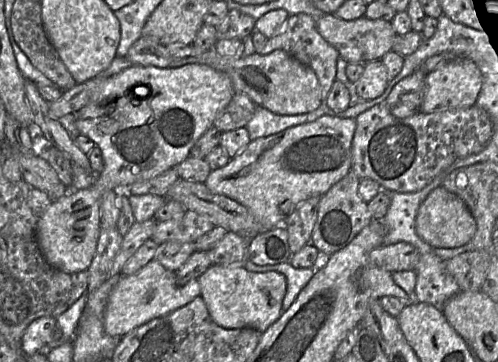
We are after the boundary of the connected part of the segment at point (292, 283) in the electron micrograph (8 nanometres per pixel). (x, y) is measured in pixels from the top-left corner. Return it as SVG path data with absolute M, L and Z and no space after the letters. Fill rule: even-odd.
M246 260L243 267L249 272L268 272L274 271L285 276L287 289L282 302L282 311L286 311L294 302L300 291L307 285L314 275L314 268L296 269L289 262L276 265L256 265Z

